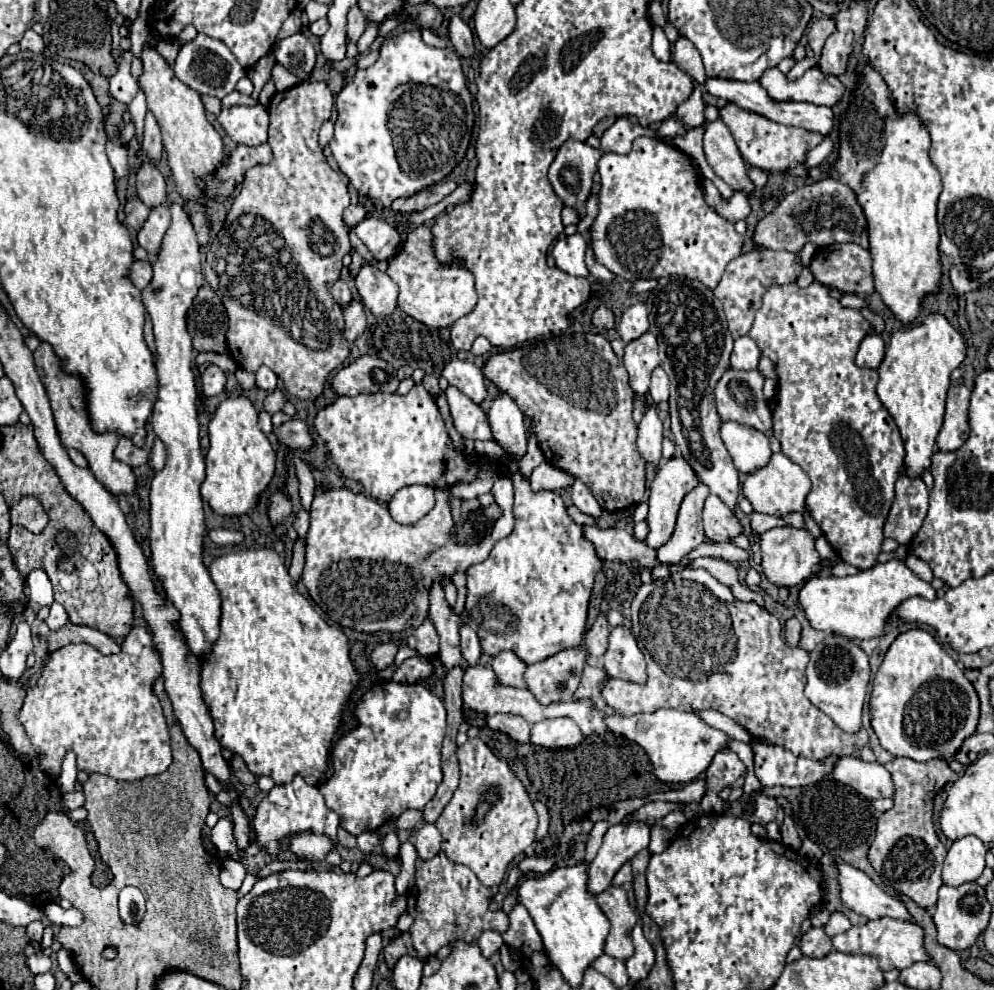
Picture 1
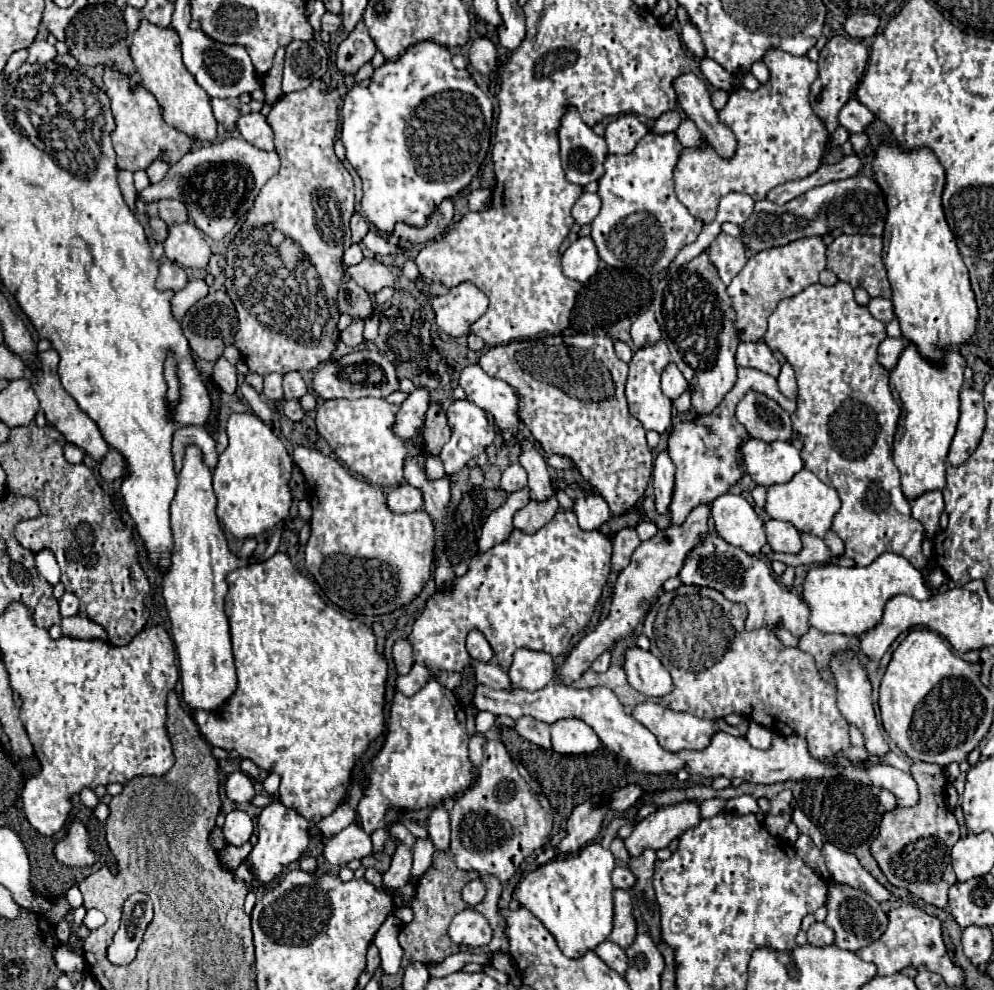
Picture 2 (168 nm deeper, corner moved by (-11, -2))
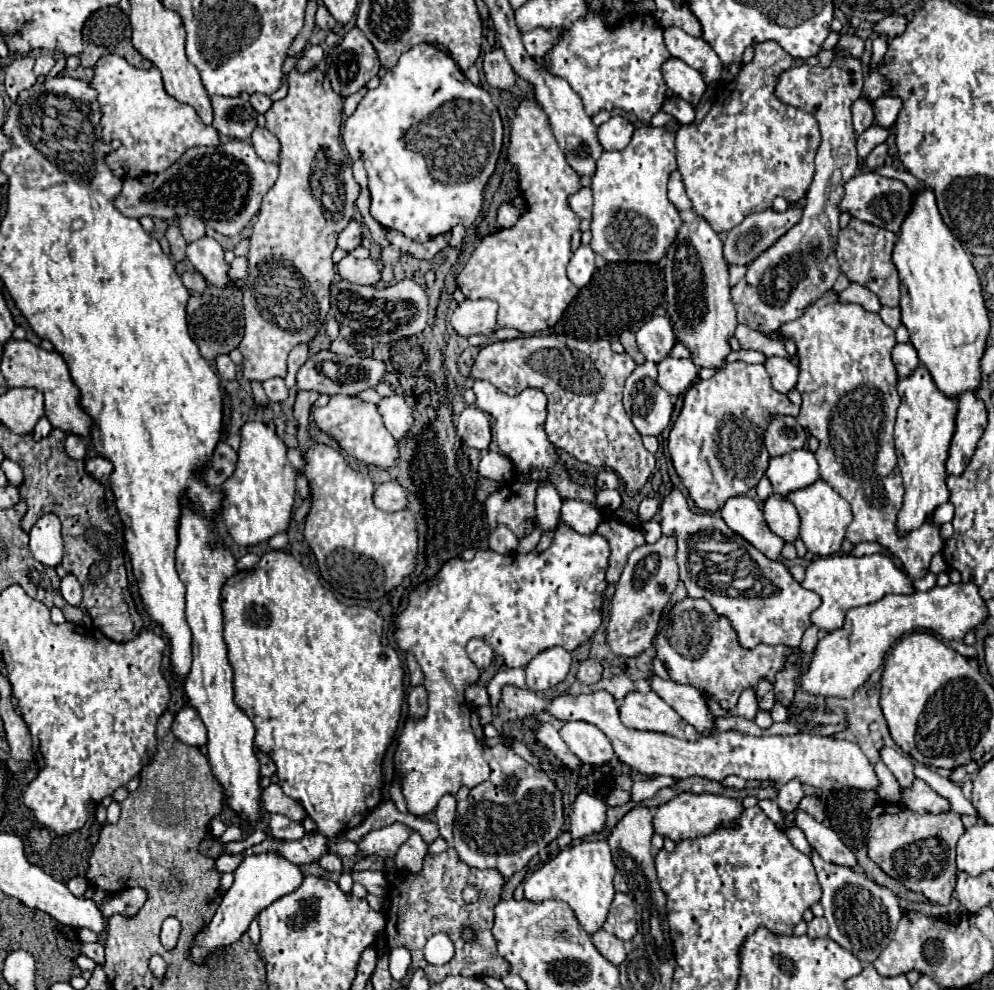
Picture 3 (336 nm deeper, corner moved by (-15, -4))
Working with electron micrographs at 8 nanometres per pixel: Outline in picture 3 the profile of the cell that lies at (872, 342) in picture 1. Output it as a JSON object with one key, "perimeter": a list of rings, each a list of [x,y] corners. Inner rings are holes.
{"perimeter":[[[896,343],[896,347],[892,349],[892,361],[896,365],[896,373],[900,379],[908,377],[920,365],[918,353],[910,343]]]}

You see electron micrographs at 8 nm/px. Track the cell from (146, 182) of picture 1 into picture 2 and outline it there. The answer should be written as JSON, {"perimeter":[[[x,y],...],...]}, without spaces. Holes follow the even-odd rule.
{"perimeter":[[[160,201],[158,203],[158,211],[160,211],[160,219],[166,225],[176,225],[176,223],[184,223],[188,221],[188,211],[180,201]]]}

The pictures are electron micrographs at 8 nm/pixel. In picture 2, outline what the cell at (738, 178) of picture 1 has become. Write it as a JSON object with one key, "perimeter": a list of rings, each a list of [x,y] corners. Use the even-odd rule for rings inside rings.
{"perimeter":[[[684,73],[676,77],[674,89],[686,117],[696,123],[700,133],[710,141],[718,155],[732,157],[736,149],[736,139],[734,133],[718,121],[718,113],[710,103],[708,85],[694,73]]]}

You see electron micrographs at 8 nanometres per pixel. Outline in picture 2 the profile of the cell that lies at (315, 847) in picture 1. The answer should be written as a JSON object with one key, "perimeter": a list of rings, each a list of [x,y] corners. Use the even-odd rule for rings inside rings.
{"perimeter":[[[356,821],[324,843],[324,857],[332,865],[344,867],[350,859],[362,859],[370,855],[374,855],[372,839]]]}

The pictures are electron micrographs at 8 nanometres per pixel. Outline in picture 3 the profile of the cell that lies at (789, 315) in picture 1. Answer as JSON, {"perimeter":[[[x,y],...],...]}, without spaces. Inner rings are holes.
{"perimeter":[[[826,291],[822,297],[818,297],[814,303],[810,303],[802,317],[782,325],[778,329],[780,339],[788,337],[796,343],[798,349],[798,393],[802,395],[802,409],[798,415],[798,423],[810,431],[812,437],[820,441],[820,447],[816,449],[816,461],[820,465],[820,477],[838,491],[850,505],[852,505],[852,523],[846,529],[846,539],[852,545],[858,545],[862,541],[878,543],[884,549],[888,549],[894,557],[898,557],[906,569],[906,573],[912,579],[922,579],[928,573],[928,565],[932,555],[936,555],[944,541],[940,537],[940,527],[920,527],[920,537],[916,539],[902,539],[896,529],[896,517],[902,507],[904,497],[904,485],[900,477],[900,469],[896,465],[896,451],[894,451],[894,423],[896,423],[896,411],[900,405],[900,397],[896,393],[896,369],[890,359],[890,351],[896,345],[894,329],[884,325],[878,313],[868,313],[860,305],[854,303],[840,303],[836,291]],[[824,383],[832,383],[832,393],[826,391],[820,397],[820,387]]]}

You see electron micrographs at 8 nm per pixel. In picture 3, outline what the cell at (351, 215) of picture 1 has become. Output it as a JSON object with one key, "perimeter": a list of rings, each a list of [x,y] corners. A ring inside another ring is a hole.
{"perimeter":[[[352,221],[338,237],[338,247],[344,251],[354,251],[356,247],[362,245],[362,223],[360,221]]]}

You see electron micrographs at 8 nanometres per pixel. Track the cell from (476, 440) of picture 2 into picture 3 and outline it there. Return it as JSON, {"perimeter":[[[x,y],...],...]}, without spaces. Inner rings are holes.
{"perimeter":[[[468,405],[458,419],[456,425],[458,435],[462,437],[462,443],[478,449],[478,451],[488,451],[492,433],[490,433],[490,421],[484,411],[480,411],[476,405]]]}

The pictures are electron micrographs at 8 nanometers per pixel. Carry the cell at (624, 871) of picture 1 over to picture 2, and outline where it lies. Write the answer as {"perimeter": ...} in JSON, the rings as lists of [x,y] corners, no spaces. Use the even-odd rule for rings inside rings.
{"perimeter":[[[618,865],[614,871],[612,871],[612,883],[616,889],[630,889],[634,885],[634,875],[628,867],[624,865]]]}

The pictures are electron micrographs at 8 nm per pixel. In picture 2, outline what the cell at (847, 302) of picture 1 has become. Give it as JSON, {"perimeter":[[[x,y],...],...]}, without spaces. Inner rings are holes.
{"perimeter":[[[882,297],[870,299],[868,309],[870,309],[872,317],[882,321],[882,323],[890,323],[894,319],[894,309],[892,309],[892,301],[890,299],[882,299]]]}

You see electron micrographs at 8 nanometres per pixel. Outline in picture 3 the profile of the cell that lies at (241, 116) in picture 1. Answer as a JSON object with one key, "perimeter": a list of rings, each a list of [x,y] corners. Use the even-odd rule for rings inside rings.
{"perimeter":[[[256,127],[250,135],[252,139],[252,145],[256,149],[256,153],[260,155],[260,159],[264,161],[272,161],[276,163],[278,161],[278,155],[280,155],[280,141],[264,127]]]}

